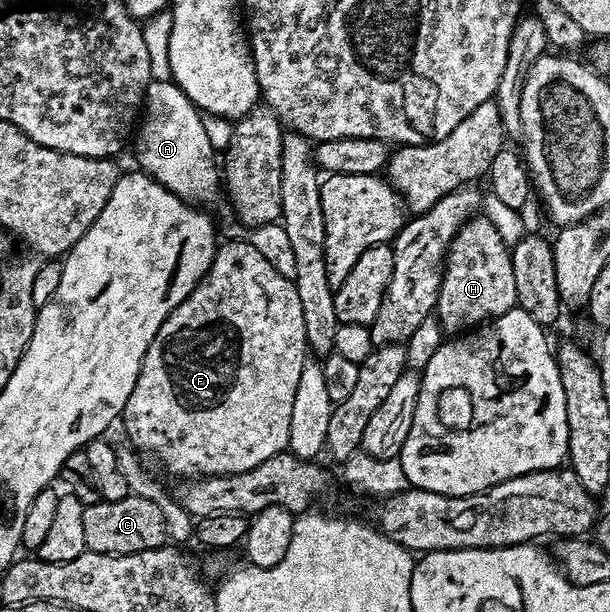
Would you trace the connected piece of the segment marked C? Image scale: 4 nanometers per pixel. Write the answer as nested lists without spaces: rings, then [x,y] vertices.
[[[136,496],[117,501],[99,501],[84,506],[82,527],[89,553],[137,553],[157,549],[169,540],[166,518],[157,503]]]

